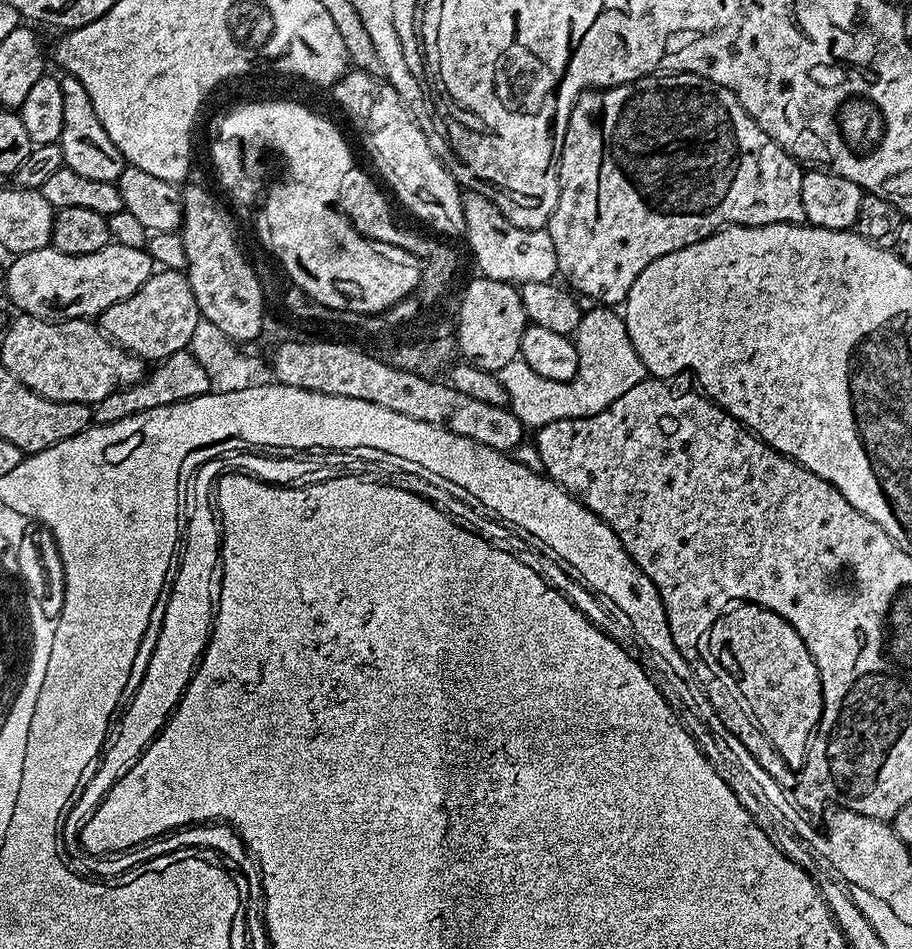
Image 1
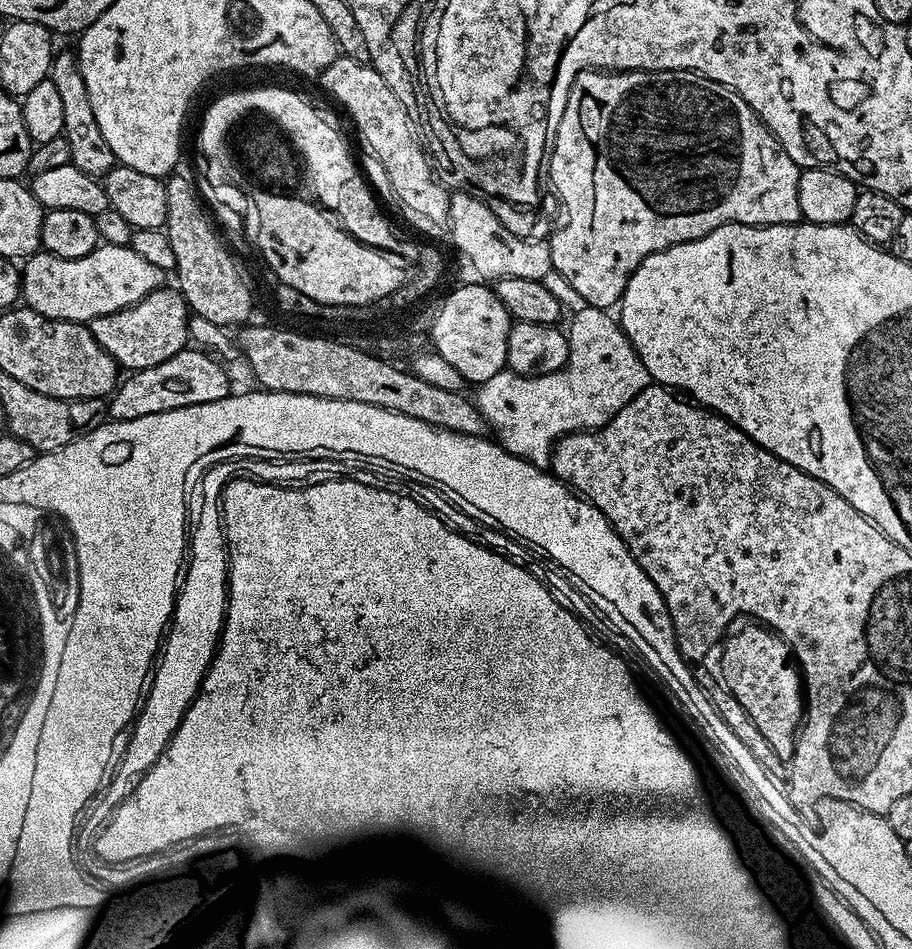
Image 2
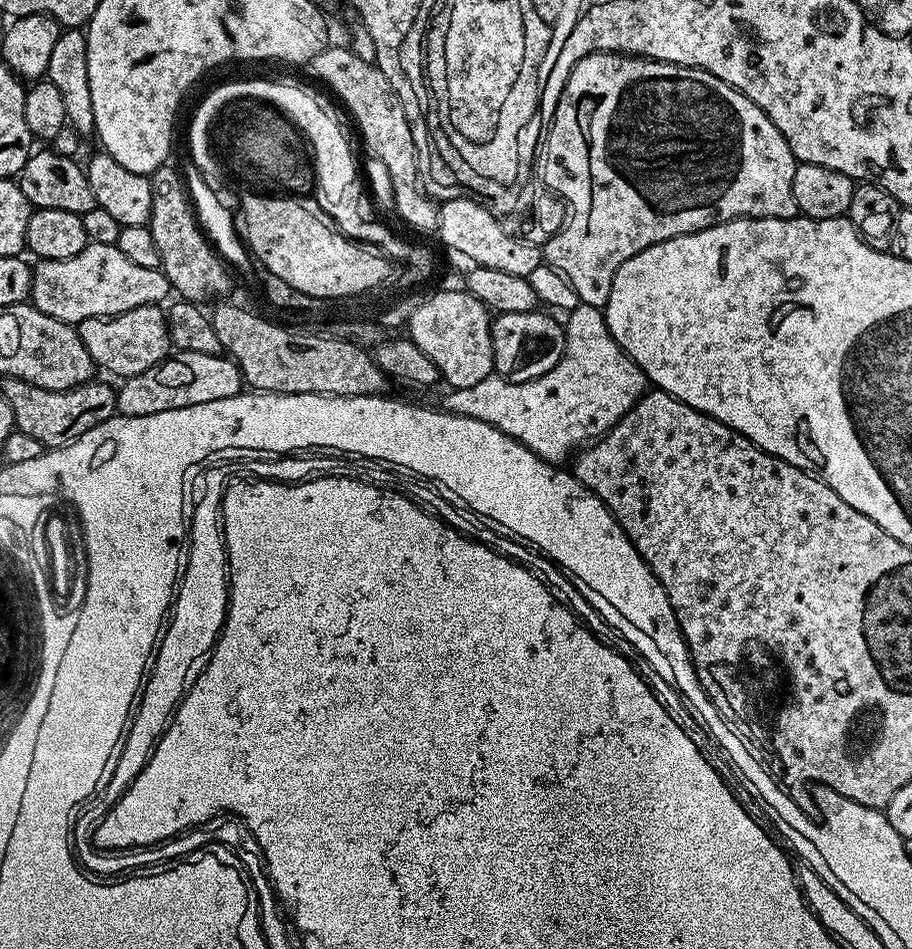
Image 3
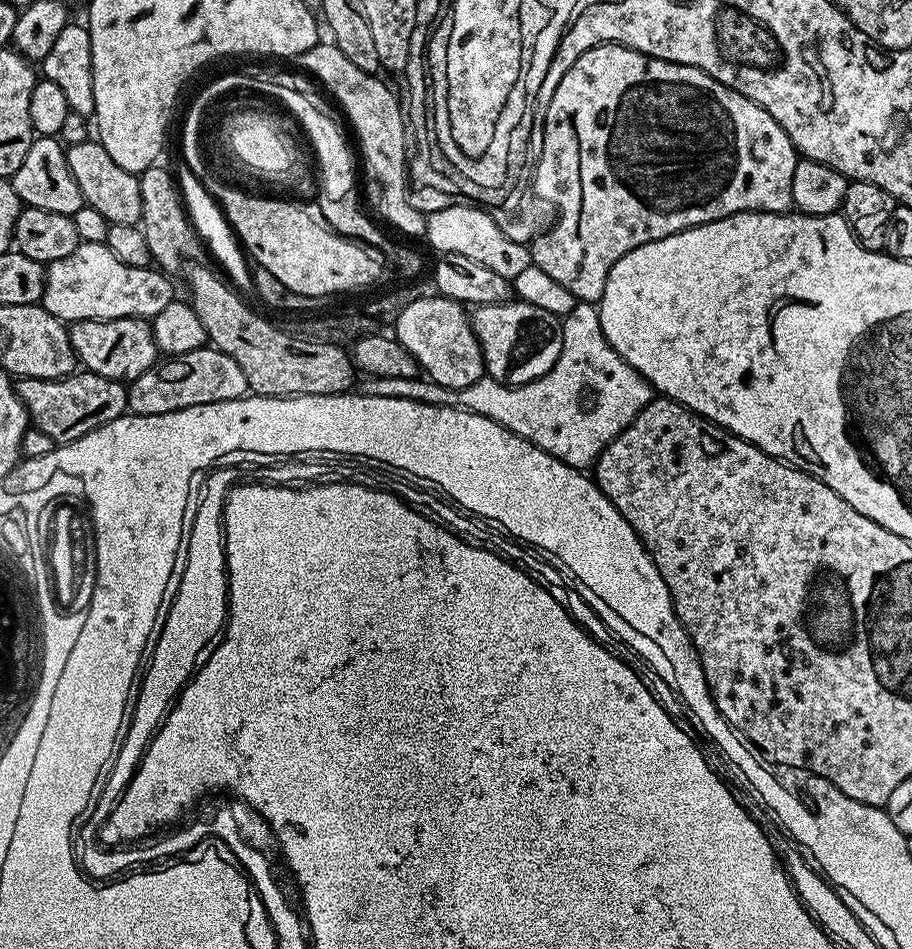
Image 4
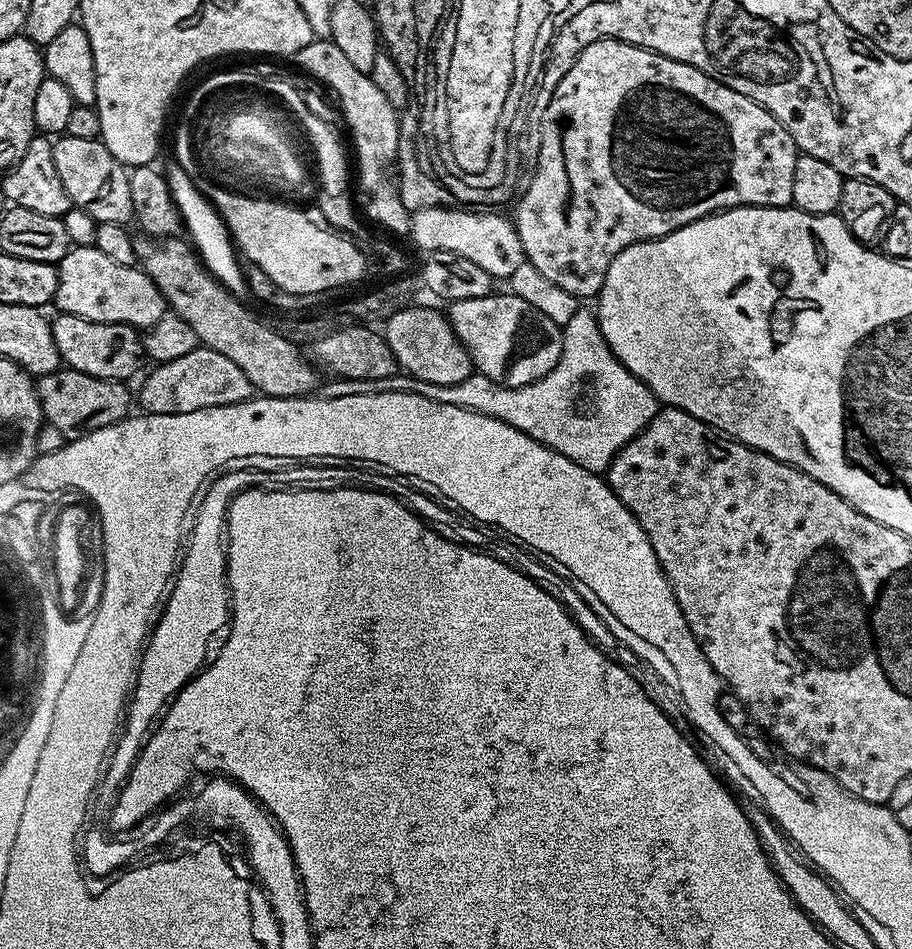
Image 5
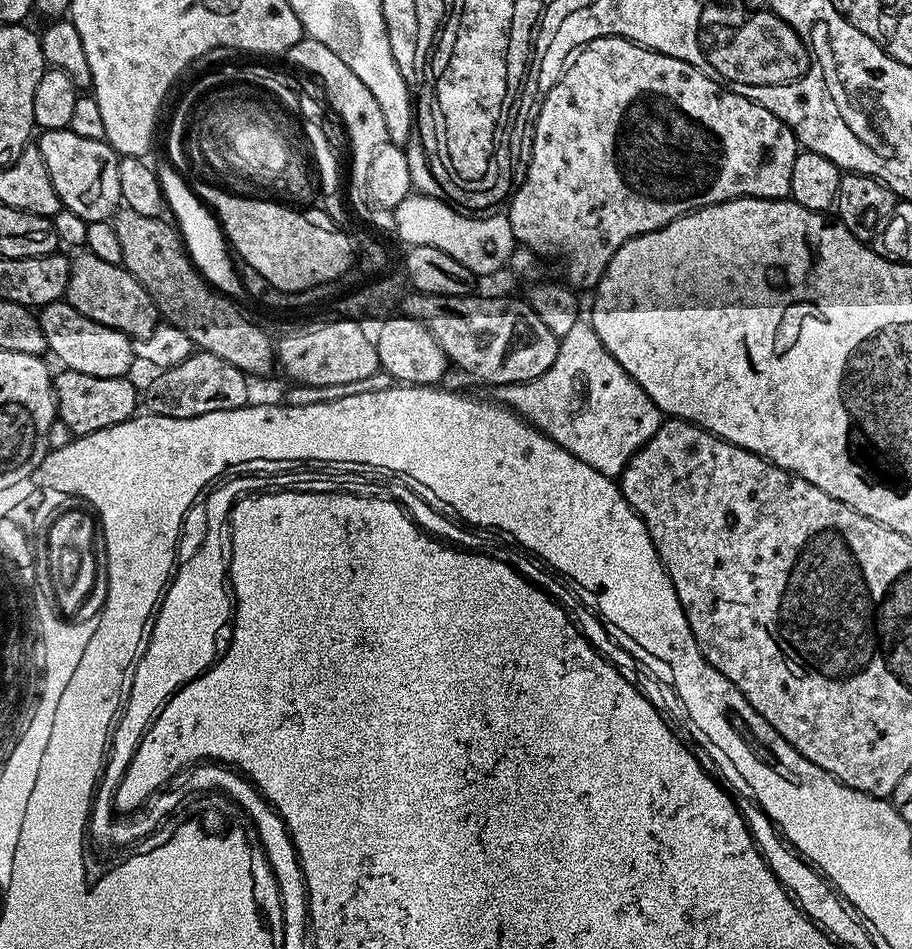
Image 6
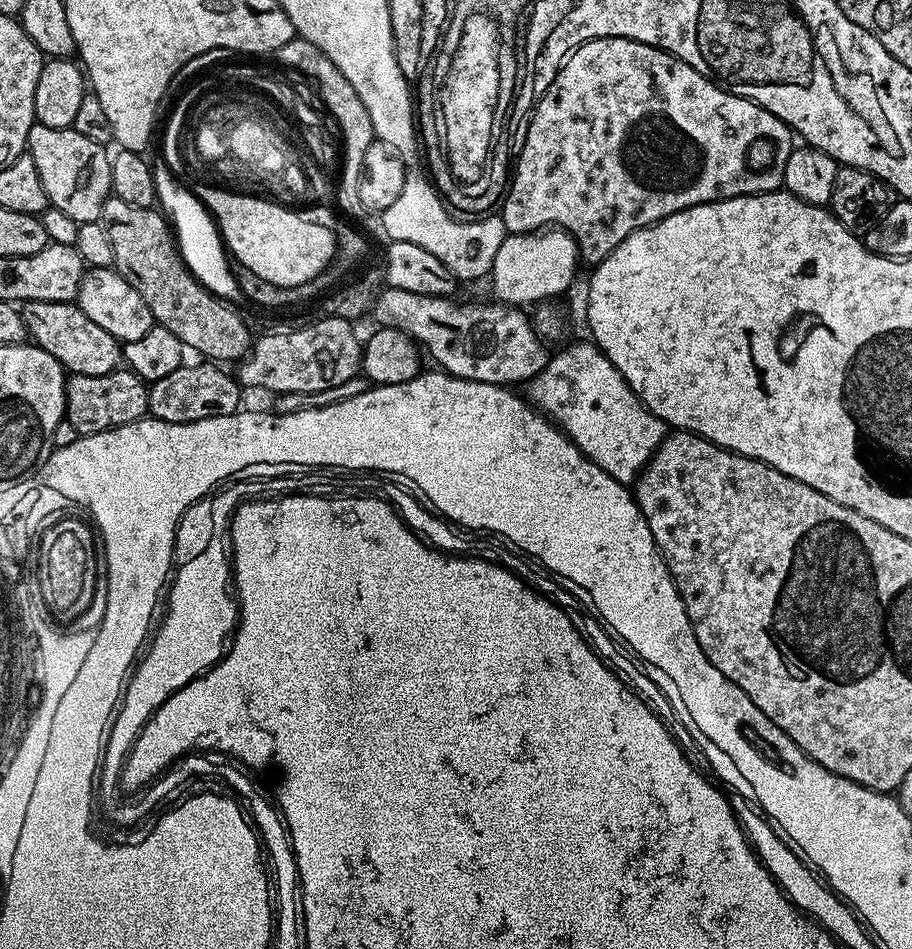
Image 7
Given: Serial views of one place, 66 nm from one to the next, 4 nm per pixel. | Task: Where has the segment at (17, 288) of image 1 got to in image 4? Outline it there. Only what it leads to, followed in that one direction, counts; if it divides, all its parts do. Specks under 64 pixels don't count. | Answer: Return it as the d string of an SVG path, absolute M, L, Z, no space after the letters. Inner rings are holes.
M81 242L74 254L47 265L42 306L54 318L65 322L117 320L127 316L151 321L174 299L172 284L167 279L171 280L163 271L118 262L107 244Z

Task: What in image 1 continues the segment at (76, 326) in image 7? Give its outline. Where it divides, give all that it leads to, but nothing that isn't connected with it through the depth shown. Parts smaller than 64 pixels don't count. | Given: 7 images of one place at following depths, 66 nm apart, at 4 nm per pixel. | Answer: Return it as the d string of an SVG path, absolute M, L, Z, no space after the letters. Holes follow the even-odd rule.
M160 268L153 271L152 276L146 278L146 282L142 282L142 286L138 286L138 290L134 290L134 294L130 294L130 298L122 298L118 302L114 302L105 312L100 313L98 327L105 336L112 337L121 348L128 349L141 360L159 362L165 360L167 356L183 352L189 347L191 335L194 334L194 328L201 319L200 307L187 275L184 272L175 272L170 268Z

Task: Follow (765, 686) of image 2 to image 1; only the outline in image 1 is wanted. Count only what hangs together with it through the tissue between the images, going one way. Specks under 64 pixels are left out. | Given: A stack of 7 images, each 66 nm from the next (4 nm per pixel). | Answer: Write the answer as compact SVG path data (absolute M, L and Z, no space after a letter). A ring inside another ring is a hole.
M742 608L718 622L714 628L714 640L726 642L734 654L738 654L738 660L742 662L748 676L754 678L756 689L750 690L754 697L751 700L753 719L763 730L768 738L774 742L775 748L783 756L790 768L801 771L807 763L810 748L808 742L820 725L820 719L824 710L824 695L821 692L820 671L813 660L812 652L803 642L801 636L794 630L788 620L783 619L776 612L766 608Z

